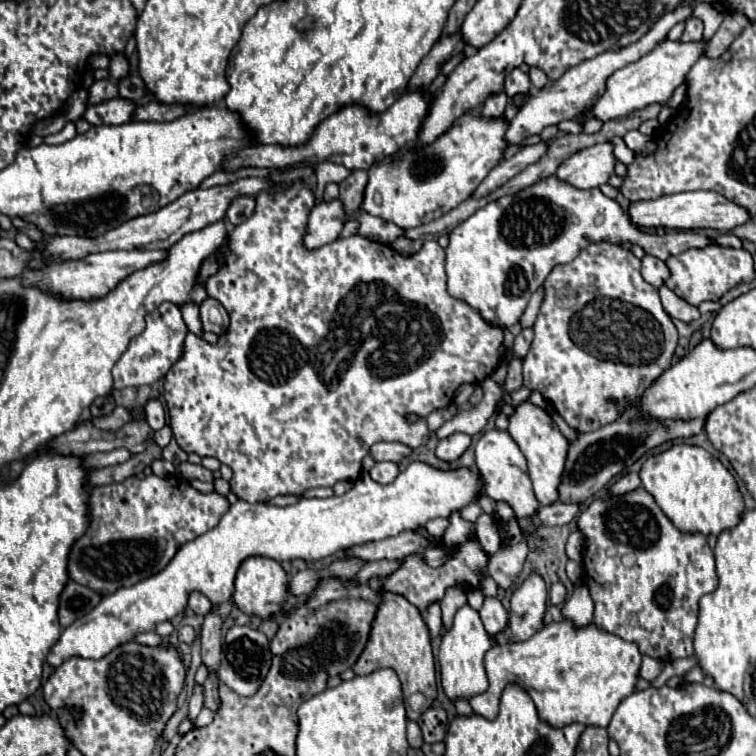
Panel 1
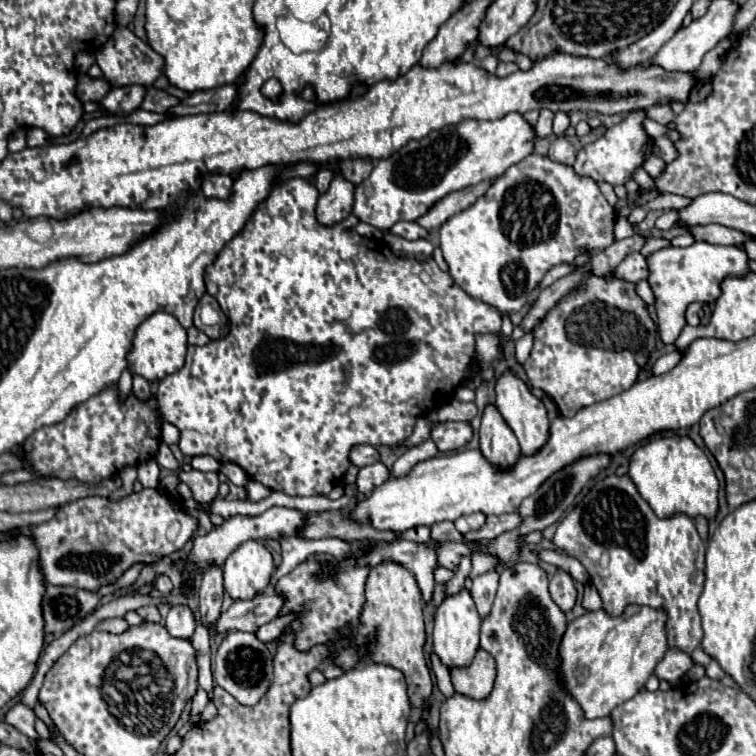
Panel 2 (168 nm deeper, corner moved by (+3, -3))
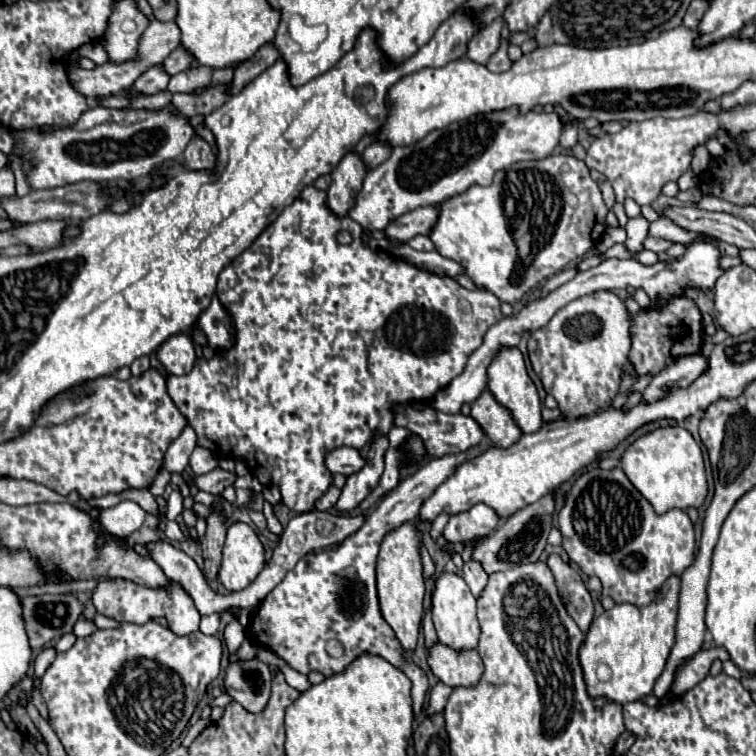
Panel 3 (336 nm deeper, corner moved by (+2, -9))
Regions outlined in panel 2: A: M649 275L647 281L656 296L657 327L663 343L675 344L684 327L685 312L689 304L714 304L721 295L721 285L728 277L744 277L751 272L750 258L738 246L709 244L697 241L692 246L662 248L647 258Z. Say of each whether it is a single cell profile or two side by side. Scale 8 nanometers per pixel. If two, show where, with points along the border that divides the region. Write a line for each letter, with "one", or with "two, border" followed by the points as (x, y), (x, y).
A: one

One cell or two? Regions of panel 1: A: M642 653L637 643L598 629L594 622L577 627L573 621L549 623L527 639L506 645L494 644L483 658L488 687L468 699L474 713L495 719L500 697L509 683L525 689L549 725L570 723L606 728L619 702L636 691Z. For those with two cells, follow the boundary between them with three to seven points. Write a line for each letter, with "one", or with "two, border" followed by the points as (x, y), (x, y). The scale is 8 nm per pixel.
A: one

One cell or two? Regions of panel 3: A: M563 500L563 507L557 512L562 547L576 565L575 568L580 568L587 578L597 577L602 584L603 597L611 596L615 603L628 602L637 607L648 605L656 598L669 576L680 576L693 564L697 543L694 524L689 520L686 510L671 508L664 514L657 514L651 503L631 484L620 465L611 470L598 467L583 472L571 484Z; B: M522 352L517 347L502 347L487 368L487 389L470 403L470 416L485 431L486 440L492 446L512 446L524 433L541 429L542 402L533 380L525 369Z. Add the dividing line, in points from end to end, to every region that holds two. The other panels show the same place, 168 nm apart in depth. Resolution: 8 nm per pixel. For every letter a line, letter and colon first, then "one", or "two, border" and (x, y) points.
A: one
B: two, border (487, 389), (509, 411), (523, 433)

